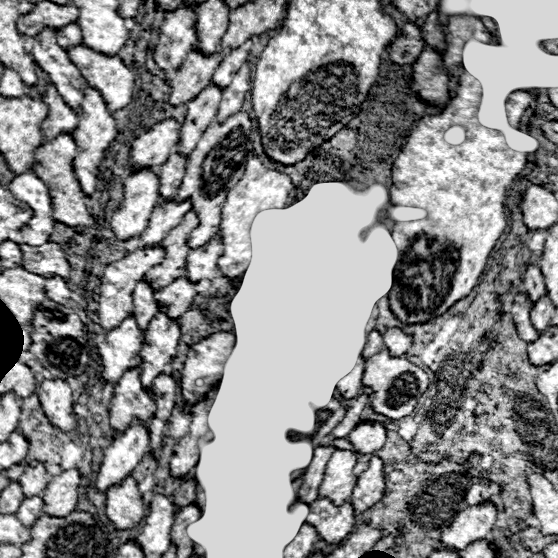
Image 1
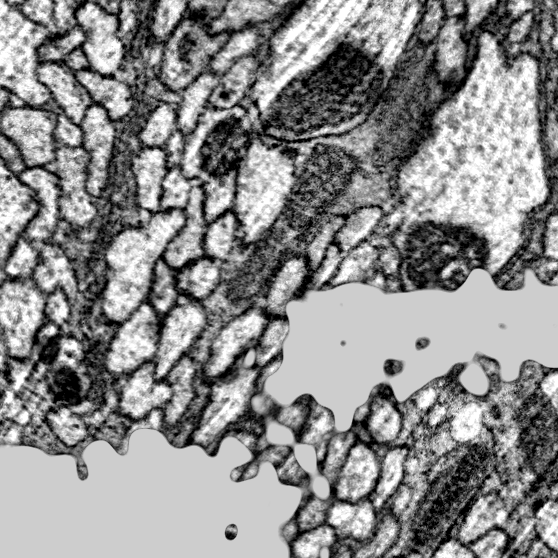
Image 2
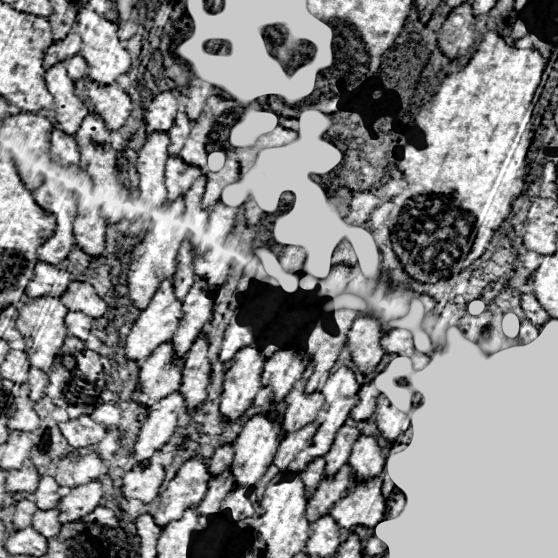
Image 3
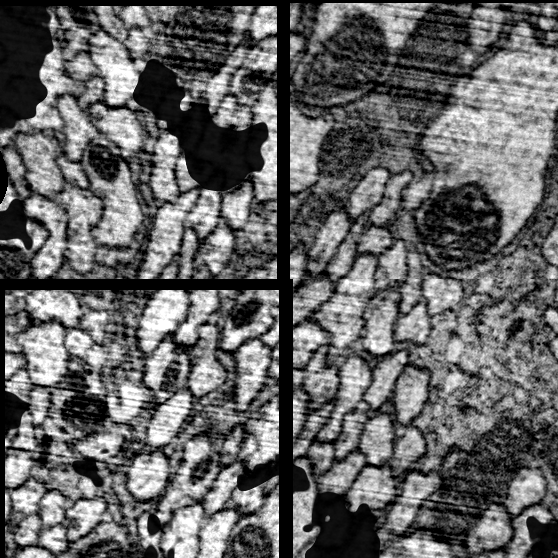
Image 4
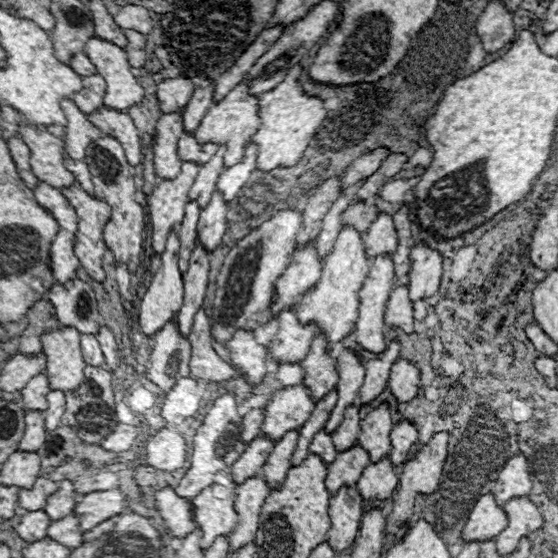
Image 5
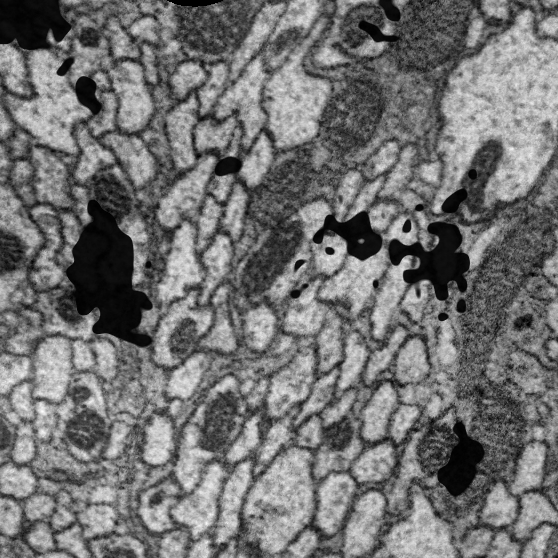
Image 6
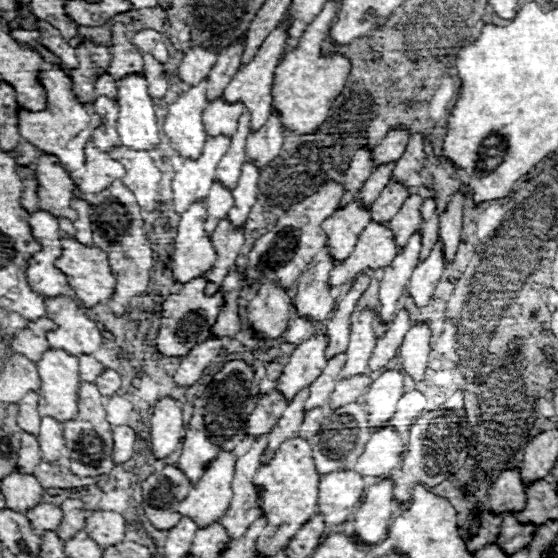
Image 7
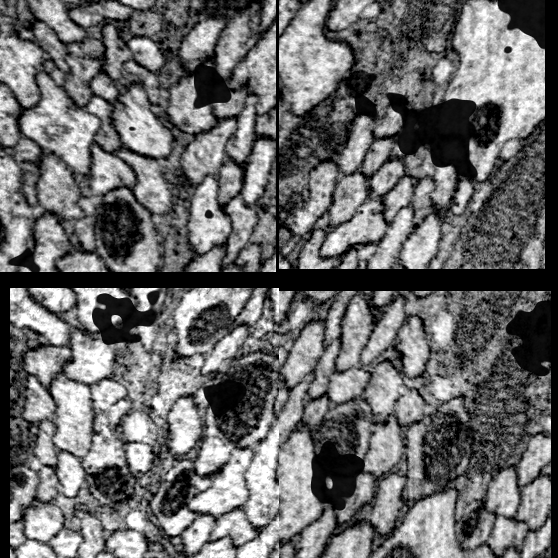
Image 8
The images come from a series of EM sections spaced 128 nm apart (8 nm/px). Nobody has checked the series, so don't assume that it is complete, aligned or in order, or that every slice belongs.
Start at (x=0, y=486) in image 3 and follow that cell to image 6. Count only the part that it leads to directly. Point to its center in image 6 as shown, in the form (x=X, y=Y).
(x=6, y=516)

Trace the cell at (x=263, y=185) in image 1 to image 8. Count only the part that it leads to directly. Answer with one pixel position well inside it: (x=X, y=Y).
(x=309, y=68)

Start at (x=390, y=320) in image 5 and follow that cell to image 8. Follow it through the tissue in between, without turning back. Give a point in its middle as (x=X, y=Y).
(x=423, y=243)

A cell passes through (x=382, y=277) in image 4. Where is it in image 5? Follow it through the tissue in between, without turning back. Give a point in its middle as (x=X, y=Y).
(x=381, y=238)

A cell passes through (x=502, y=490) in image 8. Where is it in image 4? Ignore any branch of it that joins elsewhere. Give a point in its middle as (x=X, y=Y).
(x=492, y=532)

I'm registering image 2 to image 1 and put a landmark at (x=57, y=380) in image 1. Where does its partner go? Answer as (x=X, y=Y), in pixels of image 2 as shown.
(x=51, y=399)

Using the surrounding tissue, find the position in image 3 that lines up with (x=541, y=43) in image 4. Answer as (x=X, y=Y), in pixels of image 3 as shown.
(x=523, y=38)

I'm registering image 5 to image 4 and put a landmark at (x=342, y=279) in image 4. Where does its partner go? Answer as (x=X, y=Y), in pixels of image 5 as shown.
(x=316, y=277)

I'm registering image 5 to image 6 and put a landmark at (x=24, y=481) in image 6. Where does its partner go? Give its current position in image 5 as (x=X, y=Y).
(x=30, y=479)

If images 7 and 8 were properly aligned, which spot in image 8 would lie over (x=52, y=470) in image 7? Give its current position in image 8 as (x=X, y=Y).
(x=66, y=488)

